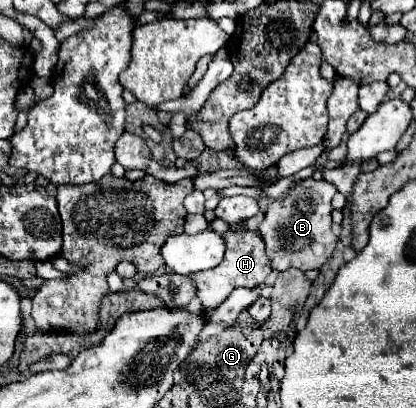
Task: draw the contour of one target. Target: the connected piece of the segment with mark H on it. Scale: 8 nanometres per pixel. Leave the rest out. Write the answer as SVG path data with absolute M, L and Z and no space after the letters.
M234 224L234 226L230 226L230 230L226 234L222 234L222 238L226 242L224 260L216 268L204 270L204 272L198 272L192 276L204 308L220 306L230 296L230 292L238 286L244 286L244 288L262 286L266 276L272 272L270 258L266 256L266 244L262 242L262 236L258 232L248 230L240 224Z

